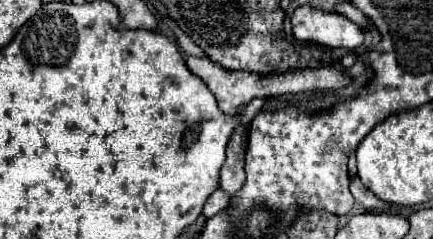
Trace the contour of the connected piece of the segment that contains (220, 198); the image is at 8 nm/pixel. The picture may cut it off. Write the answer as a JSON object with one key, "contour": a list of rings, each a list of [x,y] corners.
{"contour":[[[217,188],[217,190],[209,196],[209,200],[207,200],[205,210],[203,210],[203,216],[205,216],[205,218],[215,216],[217,212],[221,212],[221,210],[229,204],[229,200],[231,200],[231,196],[229,196],[223,188]]]}

